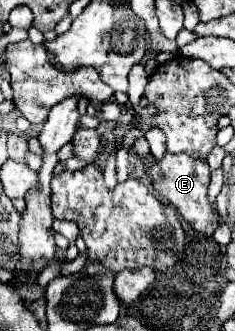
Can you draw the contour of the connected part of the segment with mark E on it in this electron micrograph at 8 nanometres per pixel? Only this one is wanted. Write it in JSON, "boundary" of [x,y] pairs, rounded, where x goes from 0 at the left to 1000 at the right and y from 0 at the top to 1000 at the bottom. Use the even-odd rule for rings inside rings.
{"boundary":[[[698,465],[698,477],[672,489],[672,502],[698,520],[698,544],[655,556],[664,592],[706,604],[723,622],[740,622],[757,634],[757,647],[843,701],[902,713],[928,671],[902,647],[902,622],[885,610],[877,574],[885,574],[885,550],[894,550],[894,520],[885,520],[885,495],[851,489],[851,483],[817,483],[800,465]]]}

